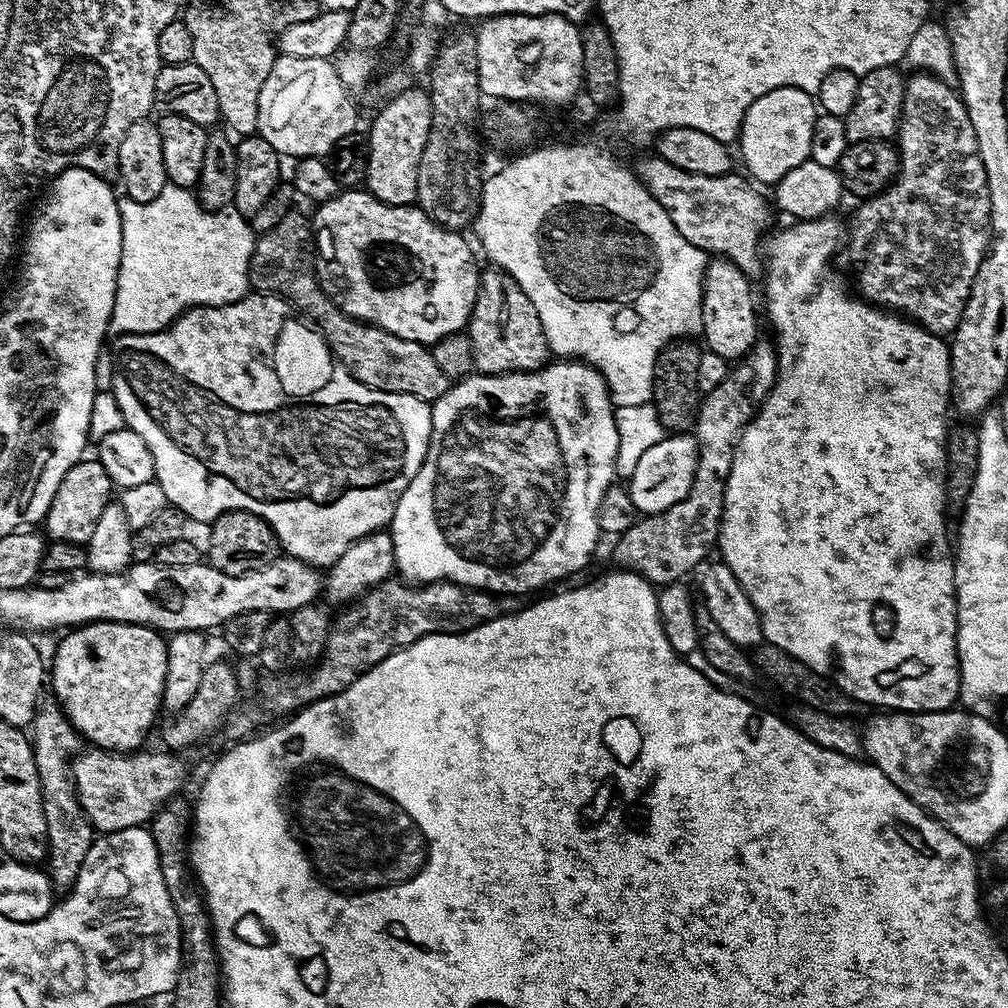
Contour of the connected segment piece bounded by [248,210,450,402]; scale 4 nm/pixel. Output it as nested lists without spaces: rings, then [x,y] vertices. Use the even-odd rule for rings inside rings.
[[[300,210],[288,212],[286,218],[274,226],[274,230],[263,233],[253,243],[248,267],[249,285],[257,293],[275,294],[292,305],[320,333],[335,356],[336,363],[366,387],[383,392],[410,394],[429,402],[445,396],[450,382],[435,364],[431,347],[398,338],[398,334],[390,334],[377,324],[365,324],[363,320],[347,316],[321,286],[316,255],[314,229],[309,217],[304,217]]]

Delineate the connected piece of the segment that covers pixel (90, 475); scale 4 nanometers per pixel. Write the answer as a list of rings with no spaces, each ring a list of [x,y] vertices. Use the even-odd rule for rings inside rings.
[[[82,458],[65,474],[54,494],[54,502],[50,502],[50,510],[43,518],[42,528],[52,540],[87,545],[102,510],[106,510],[106,506],[113,499],[114,485],[110,474],[106,474],[99,459],[88,459]]]

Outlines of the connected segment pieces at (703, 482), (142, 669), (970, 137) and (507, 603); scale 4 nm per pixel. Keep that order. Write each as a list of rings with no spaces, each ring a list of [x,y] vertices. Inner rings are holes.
[[[760,338],[757,339],[756,345],[744,355],[744,359],[729,371],[728,376],[722,378],[722,382],[718,382],[718,386],[714,386],[714,390],[703,393],[694,429],[696,449],[698,450],[698,466],[694,470],[694,482],[690,482],[690,490],[686,494],[686,498],[682,498],[682,502],[662,510],[657,516],[644,516],[637,519],[635,524],[618,536],[615,541],[617,544],[612,548],[612,560],[616,563],[613,565],[617,569],[636,572],[642,578],[650,581],[653,586],[663,586],[683,581],[687,572],[694,571],[693,573],[695,573],[709,559],[709,557],[707,558],[708,551],[711,548],[713,551],[718,544],[720,519],[724,513],[724,495],[734,462],[736,441],[740,439],[744,427],[751,422],[760,405],[764,403],[764,399],[770,394],[775,381],[775,343],[771,339]]]
[[[93,620],[91,624],[82,624],[73,627],[71,631],[60,640],[60,645],[56,648],[56,657],[50,660],[50,692],[54,695],[55,703],[59,704],[68,715],[68,721],[75,726],[89,745],[104,749],[105,752],[130,753],[137,751],[140,744],[148,736],[148,731],[152,728],[152,723],[156,720],[156,715],[161,715],[162,701],[164,699],[164,683],[166,682],[166,670],[168,669],[168,642],[167,639],[157,629],[147,628],[144,624],[123,624],[113,620]]]
[[[917,71],[914,75],[909,75],[907,79],[904,81],[904,101],[902,102],[902,114],[900,115],[900,127],[897,128],[896,134],[894,137],[894,143],[900,154],[900,170],[896,174],[895,180],[892,181],[891,184],[888,185],[887,188],[884,189],[883,192],[879,192],[877,196],[869,196],[867,198],[861,199],[859,201],[860,204],[856,208],[856,213],[852,216],[852,221],[849,224],[846,224],[846,244],[848,240],[848,260],[850,263],[856,267],[856,284],[860,287],[859,295],[863,297],[863,299],[867,300],[869,304],[875,304],[876,307],[882,308],[885,310],[891,310],[893,313],[899,314],[909,320],[914,324],[919,324],[920,327],[927,330],[927,332],[933,332],[935,336],[944,338],[949,334],[955,332],[956,327],[958,326],[958,322],[962,318],[962,314],[964,313],[964,307],[966,306],[966,302],[970,298],[970,290],[972,289],[972,283],[974,282],[974,278],[978,274],[978,270],[980,269],[980,263],[982,262],[982,258],[984,257],[985,252],[988,251],[988,241],[990,239],[990,229],[992,226],[992,211],[990,210],[990,194],[988,193],[988,179],[986,178],[986,170],[982,166],[982,158],[980,157],[980,151],[978,150],[978,138],[974,134],[974,126],[970,122],[970,114],[966,110],[966,106],[964,105],[963,100],[960,98],[960,93],[957,91],[953,85],[948,84],[945,81],[938,79],[938,77],[932,75],[929,71]]]
[[[400,578],[383,580],[335,613],[332,626],[328,630],[326,650],[315,664],[307,670],[296,670],[300,672],[285,670],[267,677],[268,681],[260,688],[260,704],[268,712],[295,714],[309,704],[346,690],[363,672],[369,672],[371,668],[378,666],[378,662],[390,658],[390,654],[394,654],[399,648],[408,648],[423,636],[433,636],[439,632],[468,632],[471,628],[497,620],[500,616],[507,616],[509,612],[518,612],[521,607],[521,601],[515,596],[501,596],[495,592],[484,592],[480,588],[463,588],[462,585],[451,584],[448,580],[419,586]]]

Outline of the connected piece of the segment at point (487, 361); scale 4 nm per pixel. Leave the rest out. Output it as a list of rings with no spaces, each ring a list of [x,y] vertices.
[[[495,266],[481,271],[480,289],[474,302],[472,317],[466,329],[470,346],[474,346],[474,366],[482,376],[500,372],[535,372],[550,360],[548,339],[542,330],[542,318],[534,310],[534,302],[526,298],[522,286]]]

